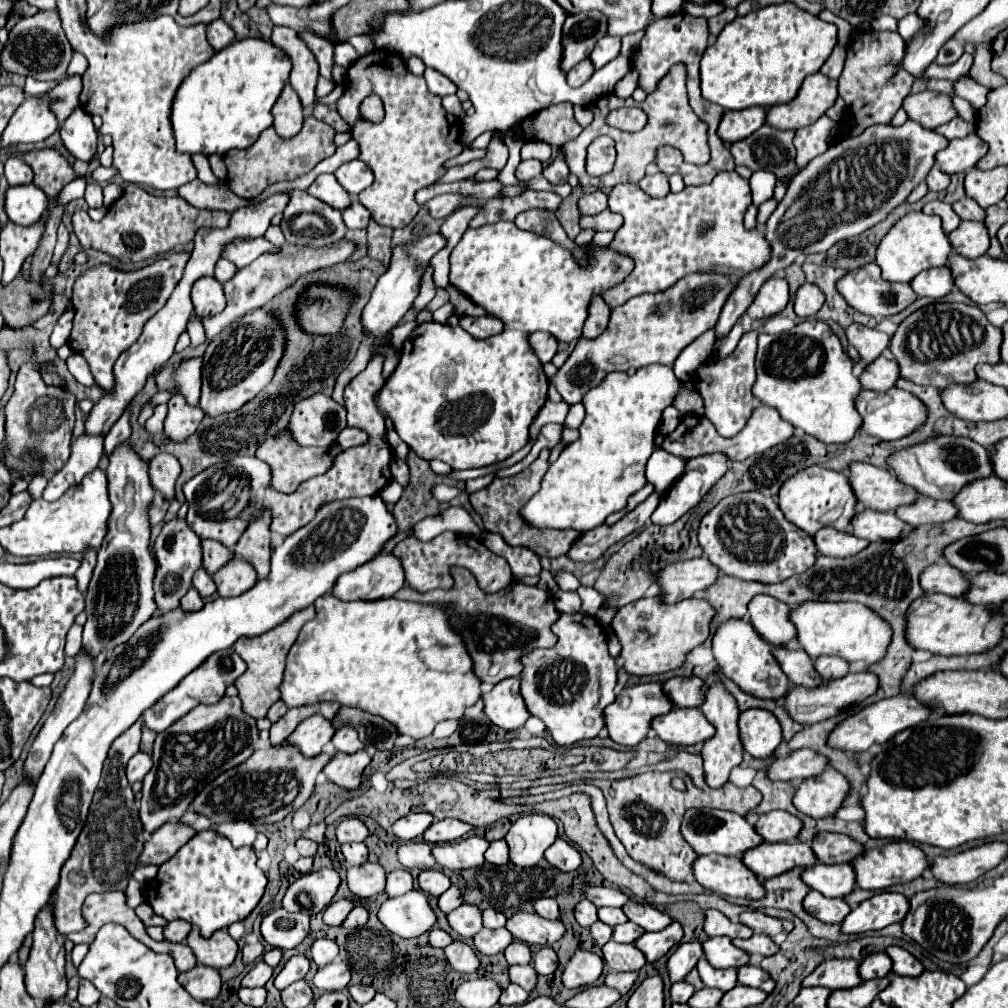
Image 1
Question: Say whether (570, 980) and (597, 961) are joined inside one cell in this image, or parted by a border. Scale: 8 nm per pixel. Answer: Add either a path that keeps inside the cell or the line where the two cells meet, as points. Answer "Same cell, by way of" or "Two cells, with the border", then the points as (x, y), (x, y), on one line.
Same cell, by way of (578, 981)

